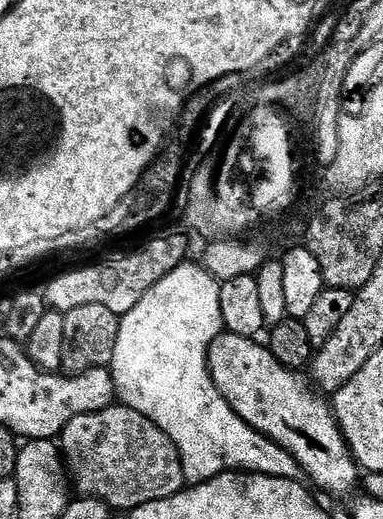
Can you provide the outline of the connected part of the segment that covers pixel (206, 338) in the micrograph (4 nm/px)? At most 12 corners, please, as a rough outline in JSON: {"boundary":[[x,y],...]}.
{"boundary":[[185,263],[121,316],[116,396],[175,443],[189,486],[295,481],[208,369],[221,282]]}

